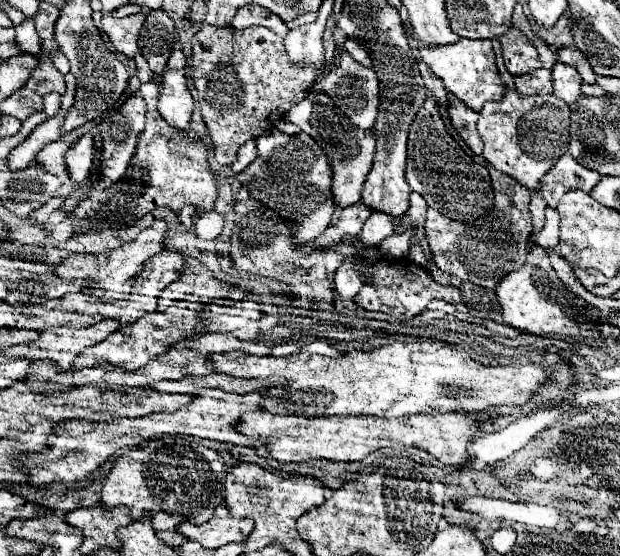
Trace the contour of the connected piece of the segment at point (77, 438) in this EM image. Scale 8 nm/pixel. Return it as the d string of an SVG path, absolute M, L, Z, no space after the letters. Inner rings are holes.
M262 387L254 393L246 393L246 395L240 395L240 393L226 393L222 389L214 389L214 393L210 395L202 395L202 397L196 397L192 403L188 403L186 407L178 409L176 413L150 413L150 415L144 415L144 417L136 417L136 419L130 419L130 417L116 417L112 421L100 421L100 423L90 423L90 421L64 421L60 425L54 427L56 435L48 439L50 447L42 453L32 453L32 455L26 455L22 465L24 469L28 469L30 473L30 483L32 485L48 485L48 483L54 483L54 481L64 481L64 483L70 483L70 481L80 481L84 479L88 473L92 473L96 467L100 467L108 457L116 456L120 457L126 455L128 457L134 457L134 459L148 459L152 450L147 446L149 440L163 435L174 435L174 433L184 433L184 435L194 435L194 437L200 437L200 439L216 439L216 441L226 441L226 443L236 443L236 445L246 445L246 447L256 447L260 445L260 441L256 441L254 437L244 437L242 433L236 431L236 425L242 417L242 413L248 413L248 411L260 411L264 409L260 405L260 401L268 399L266 393L268 393L270 387ZM141 449L141 456L135 456L133 453L137 453L137 450Z

